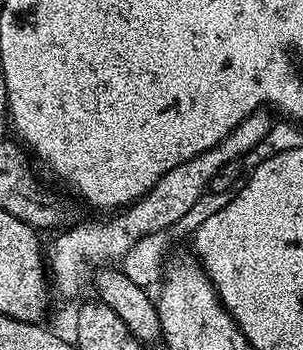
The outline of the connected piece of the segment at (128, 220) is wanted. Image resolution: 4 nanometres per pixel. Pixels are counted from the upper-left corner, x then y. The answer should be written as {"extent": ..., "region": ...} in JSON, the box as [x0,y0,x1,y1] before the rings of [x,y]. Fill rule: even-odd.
{"extent":[46,111,274,299],"region":[[[261,111],[251,113],[222,143],[210,147],[202,155],[166,171],[158,179],[158,183],[140,198],[133,201],[123,211],[117,212],[109,221],[84,221],[81,225],[76,225],[73,229],[65,228],[55,234],[56,241],[48,246],[46,251],[46,261],[48,273],[53,288],[64,297],[70,299],[76,296],[88,283],[90,283],[95,268],[109,263],[121,262],[124,255],[134,247],[136,241],[151,238],[153,235],[160,235],[163,229],[168,229],[171,225],[176,225],[196,204],[200,201],[200,196],[209,192],[214,175],[226,167],[226,163],[238,161],[244,158],[252,148],[257,147],[262,142],[274,124],[274,117],[271,112]]]}

